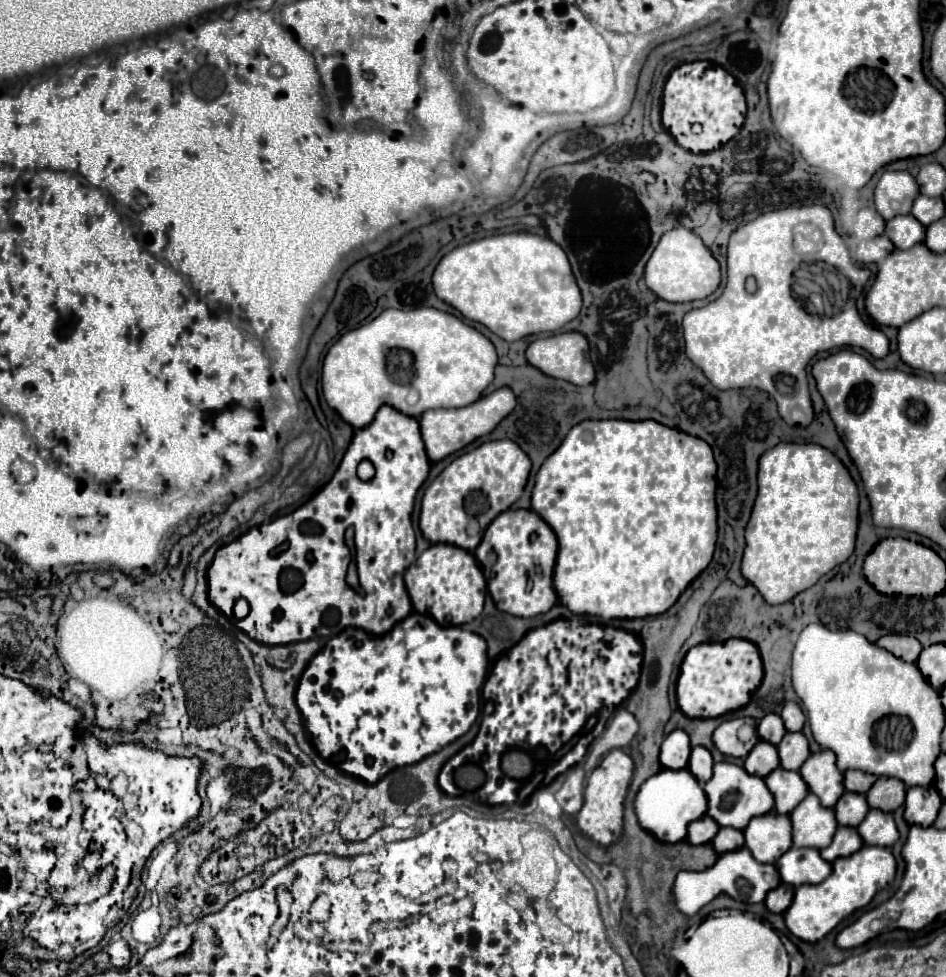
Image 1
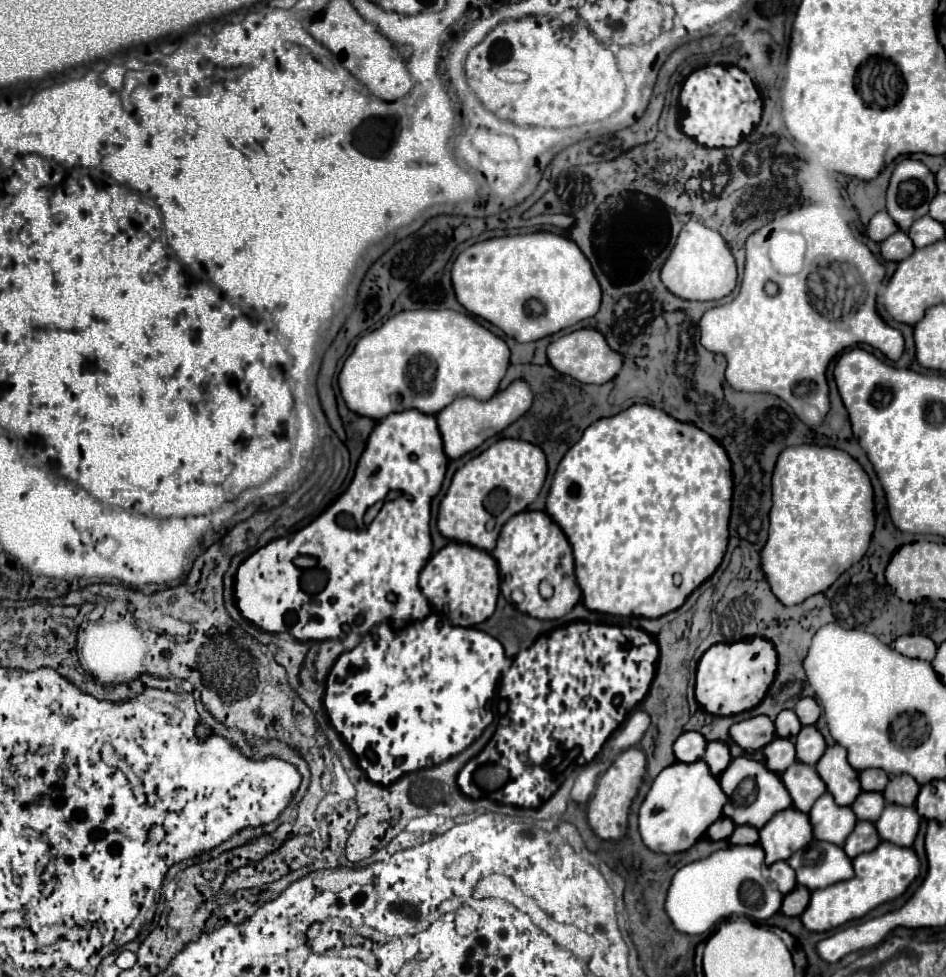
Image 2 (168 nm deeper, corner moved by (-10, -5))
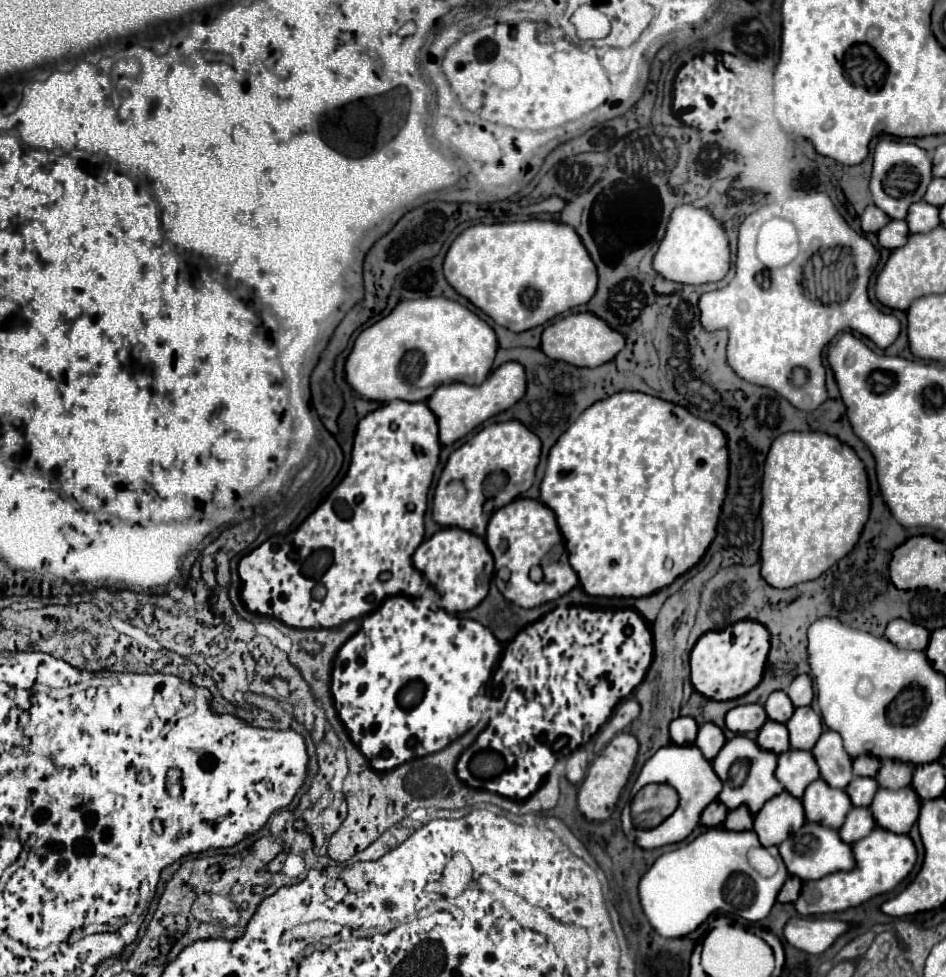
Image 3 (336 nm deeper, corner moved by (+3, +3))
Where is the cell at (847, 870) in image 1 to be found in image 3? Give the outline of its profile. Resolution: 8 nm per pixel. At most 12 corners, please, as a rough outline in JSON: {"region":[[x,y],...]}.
{"region":[[881,827],[853,845],[855,867],[803,883],[799,915],[845,911],[911,873],[909,835]]}

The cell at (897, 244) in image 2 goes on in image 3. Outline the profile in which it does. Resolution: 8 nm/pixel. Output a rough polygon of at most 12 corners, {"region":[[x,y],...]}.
{"region":[[889,221],[877,233],[879,245],[891,251],[905,245],[905,221]]}

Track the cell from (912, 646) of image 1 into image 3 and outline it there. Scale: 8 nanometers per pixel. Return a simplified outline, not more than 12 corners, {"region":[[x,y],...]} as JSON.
{"region":[[893,619],[885,637],[899,649],[923,651],[925,627]]}

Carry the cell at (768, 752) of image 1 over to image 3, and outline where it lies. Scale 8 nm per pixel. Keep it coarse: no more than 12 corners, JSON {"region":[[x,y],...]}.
{"region":[[767,721],[757,743],[771,753],[789,749],[785,723]]}

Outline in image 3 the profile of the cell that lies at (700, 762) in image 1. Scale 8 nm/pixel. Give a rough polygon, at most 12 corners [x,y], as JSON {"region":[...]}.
{"region":[[713,723],[699,727],[695,745],[707,761],[725,745],[723,731]]}

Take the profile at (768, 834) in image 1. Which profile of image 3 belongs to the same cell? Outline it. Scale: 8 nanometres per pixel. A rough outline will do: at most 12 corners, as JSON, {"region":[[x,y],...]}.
{"region":[[783,791],[755,815],[763,847],[801,829],[801,801]]}

